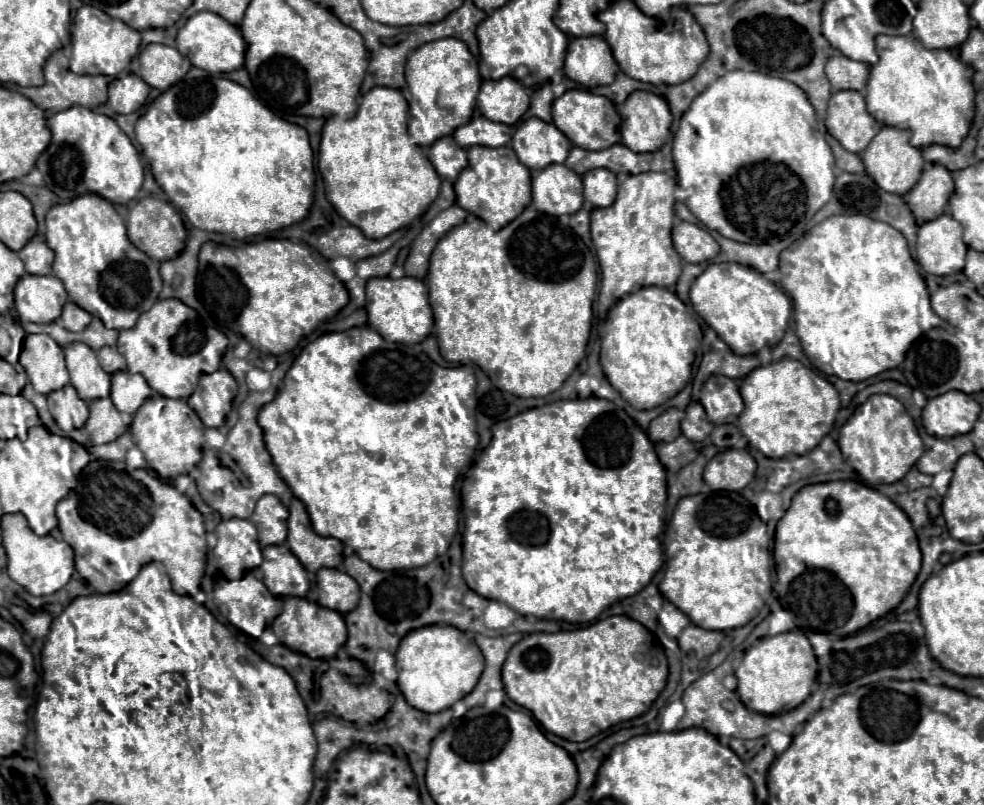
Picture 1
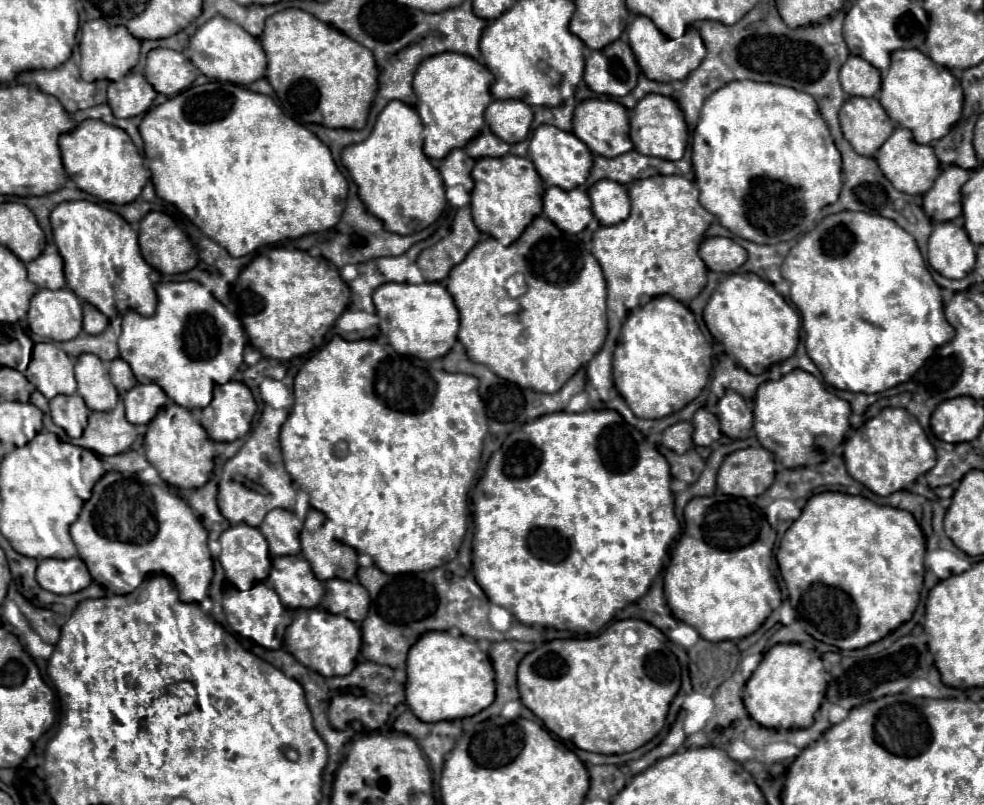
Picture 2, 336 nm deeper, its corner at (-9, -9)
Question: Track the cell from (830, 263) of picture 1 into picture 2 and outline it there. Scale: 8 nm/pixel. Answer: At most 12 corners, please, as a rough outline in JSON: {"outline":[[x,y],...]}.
{"outline":[[826,216],[784,258],[824,382],[876,394],[954,338],[916,240]]}

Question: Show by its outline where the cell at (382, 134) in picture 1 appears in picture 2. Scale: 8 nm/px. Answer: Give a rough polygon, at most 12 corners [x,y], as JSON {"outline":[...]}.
{"outline":[[392,100],[342,150],[366,210],[414,234],[446,206],[424,124]]}

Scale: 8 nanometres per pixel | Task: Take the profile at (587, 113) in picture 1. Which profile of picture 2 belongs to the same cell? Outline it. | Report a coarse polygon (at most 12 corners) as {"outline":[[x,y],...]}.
{"outline":[[584,100],[572,132],[606,158],[632,150],[628,112]]}

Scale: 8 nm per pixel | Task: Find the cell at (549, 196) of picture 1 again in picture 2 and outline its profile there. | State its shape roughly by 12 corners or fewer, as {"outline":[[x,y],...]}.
{"outline":[[550,186],[544,214],[578,234],[594,218],[584,188]]}

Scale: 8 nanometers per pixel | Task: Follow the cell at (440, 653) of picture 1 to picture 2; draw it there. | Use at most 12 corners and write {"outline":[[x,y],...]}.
{"outline":[[426,632],[408,652],[406,702],[422,722],[494,702],[490,658]]}

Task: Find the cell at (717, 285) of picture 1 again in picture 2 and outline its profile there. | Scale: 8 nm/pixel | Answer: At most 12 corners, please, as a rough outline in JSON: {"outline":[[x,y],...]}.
{"outline":[[730,274],[704,308],[750,374],[788,360],[800,316],[756,274]]}

